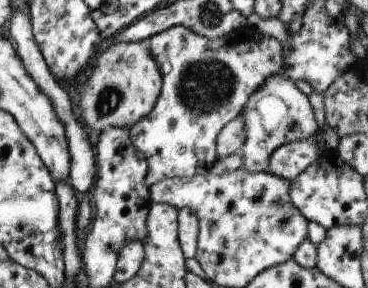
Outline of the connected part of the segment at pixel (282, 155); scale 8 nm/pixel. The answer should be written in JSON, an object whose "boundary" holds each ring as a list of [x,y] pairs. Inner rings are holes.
{"boundary":[[[316,136],[281,145],[268,160],[268,171],[271,174],[292,181],[299,176],[312,162],[317,160],[321,150]]]}

